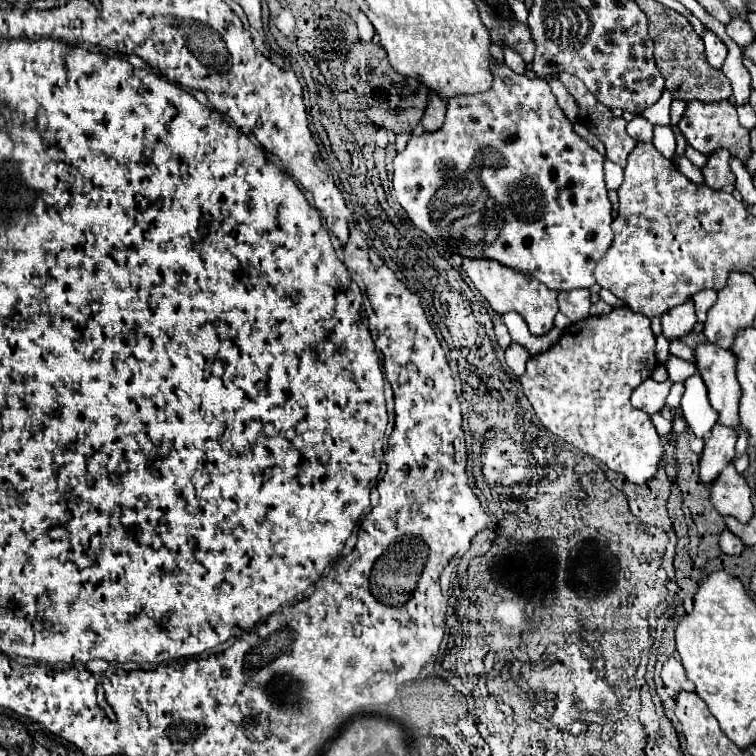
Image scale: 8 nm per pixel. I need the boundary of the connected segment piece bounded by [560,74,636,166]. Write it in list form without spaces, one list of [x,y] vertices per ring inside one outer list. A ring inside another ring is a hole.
[[[560,74],[560,82],[578,104],[578,120],[606,146],[606,158],[624,166],[628,154],[636,146],[636,140],[626,136],[626,120],[616,118],[604,104],[600,104],[576,76]]]

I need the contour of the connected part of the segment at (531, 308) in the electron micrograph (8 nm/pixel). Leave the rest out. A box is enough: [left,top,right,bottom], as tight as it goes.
[462,260,558,336]

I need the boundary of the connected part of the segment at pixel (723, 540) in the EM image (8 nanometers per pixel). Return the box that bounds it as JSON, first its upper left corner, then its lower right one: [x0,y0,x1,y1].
[720,528,744,554]

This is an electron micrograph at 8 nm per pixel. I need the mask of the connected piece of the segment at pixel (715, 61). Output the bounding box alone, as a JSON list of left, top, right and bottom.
[702,30,728,68]

